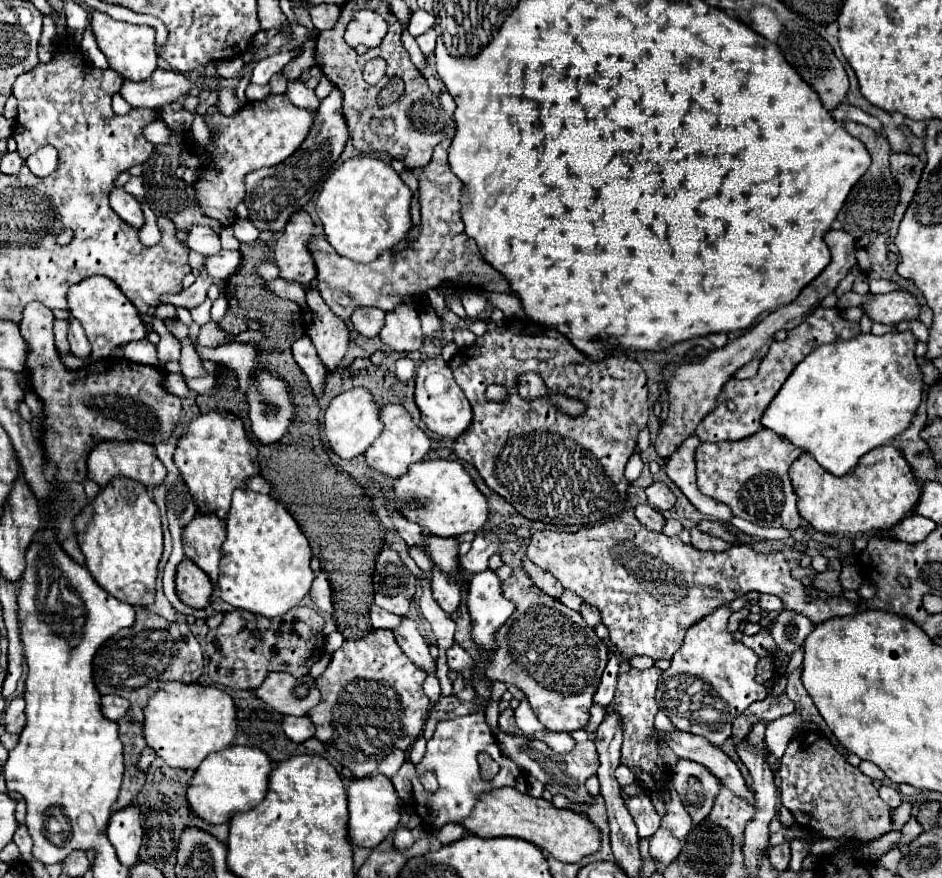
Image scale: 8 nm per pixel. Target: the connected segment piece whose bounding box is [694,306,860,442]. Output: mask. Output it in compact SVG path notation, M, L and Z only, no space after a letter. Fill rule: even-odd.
M818 306L812 314L808 314L808 318L796 326L792 332L788 332L788 340L784 342L774 342L770 346L770 352L764 356L764 360L760 362L760 370L754 378L748 380L736 380L730 378L724 386L724 390L720 392L718 398L718 406L712 410L712 414L708 414L700 426L696 428L694 436L698 436L702 442L720 442L720 440L742 440L748 438L750 434L756 434L762 424L760 418L764 414L764 410L768 408L768 404L772 402L772 398L778 394L780 386L784 384L784 380L790 376L790 372L820 344L826 342L836 342L836 340L850 340L856 338L860 334L860 326L856 322L848 322L844 320L836 308L822 308ZM726 400L734 400L736 402L736 410L730 412L726 408Z

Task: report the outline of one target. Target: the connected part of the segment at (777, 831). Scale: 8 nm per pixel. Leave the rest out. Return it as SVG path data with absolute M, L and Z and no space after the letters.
M774 818L772 822L770 822L770 826L768 826L768 830L770 830L770 846L776 846L776 844L780 844L780 842L792 842L794 838L804 838L810 840L810 833L804 828L800 828L800 826L792 826L792 828L784 828L782 824L780 824L780 820L778 818Z

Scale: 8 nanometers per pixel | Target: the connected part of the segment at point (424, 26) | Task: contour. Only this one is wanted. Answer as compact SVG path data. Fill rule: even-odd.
M416 10L416 12L412 14L412 20L410 20L408 30L410 30L412 36L420 36L420 34L424 34L426 30L430 30L432 26L434 26L434 16L428 14L428 12L424 12L424 10Z

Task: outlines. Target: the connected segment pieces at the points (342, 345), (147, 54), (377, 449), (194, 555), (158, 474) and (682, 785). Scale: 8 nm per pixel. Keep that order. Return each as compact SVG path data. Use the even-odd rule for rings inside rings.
M306 288L306 302L316 314L316 320L308 328L308 338L312 340L324 368L332 374L340 366L348 348L348 326L332 314L316 288Z
M96 10L90 16L90 26L92 26L94 38L98 42L98 48L108 58L110 68L116 70L122 78L142 82L158 68L158 54L156 54L156 44L154 44L156 32L150 26L134 26L128 22L120 22L120 20L110 18L108 14L96 12Z
M400 404L382 406L380 408L380 418L384 422L384 430L378 436L378 440L364 452L364 458L366 458L368 466L374 468L374 470L378 470L380 474L398 478L400 474L404 474L410 468L410 464L420 462L428 454L428 450L430 450L430 438L412 422L410 414Z
M196 514L182 534L184 554L198 564L216 584L218 564L222 558L222 542L226 538L226 524L214 514Z
M100 442L88 454L88 478L92 478L100 488L106 486L114 476L126 476L138 480L144 486L158 486L166 476L164 464L156 458L154 446L144 446L144 442Z
M678 760L672 776L672 786L680 796L686 812L694 826L704 822L714 806L716 794L720 790L718 778L704 766L692 760Z

